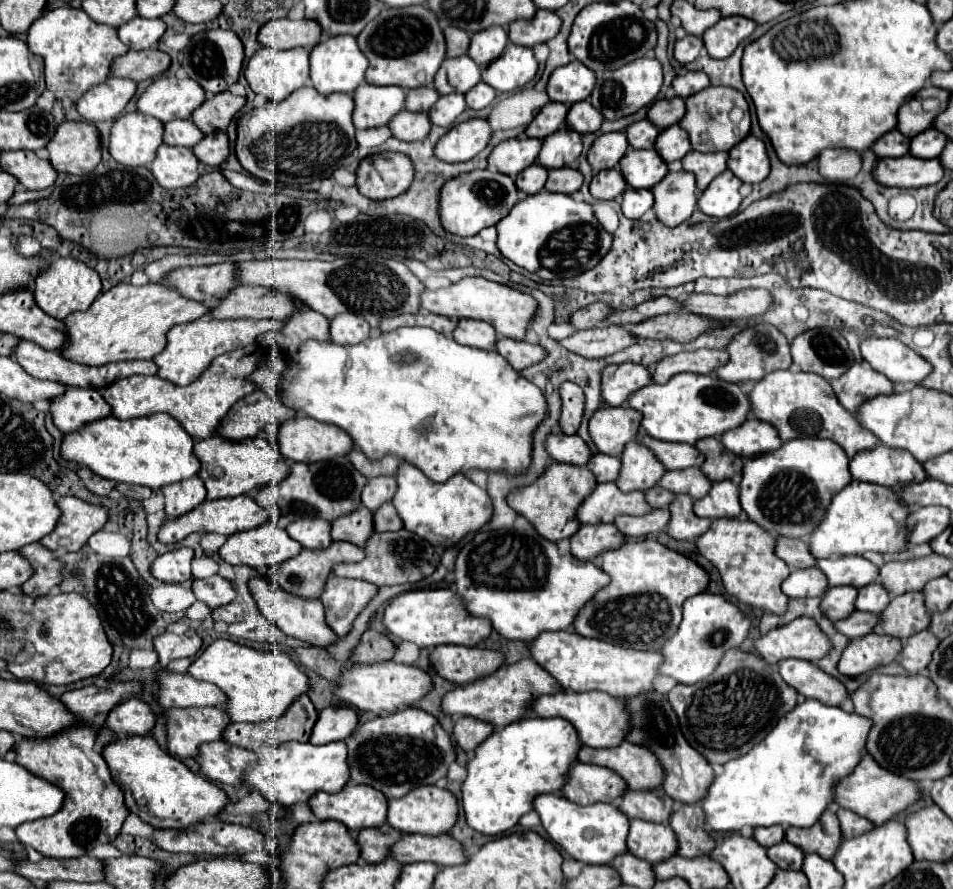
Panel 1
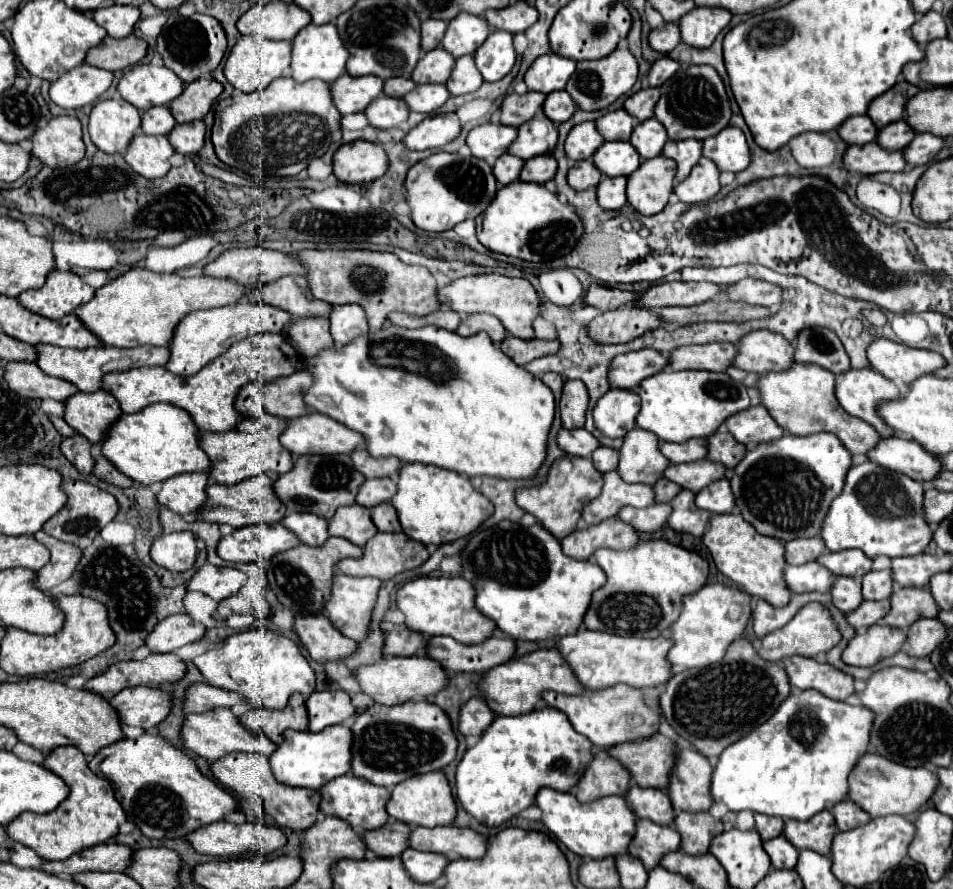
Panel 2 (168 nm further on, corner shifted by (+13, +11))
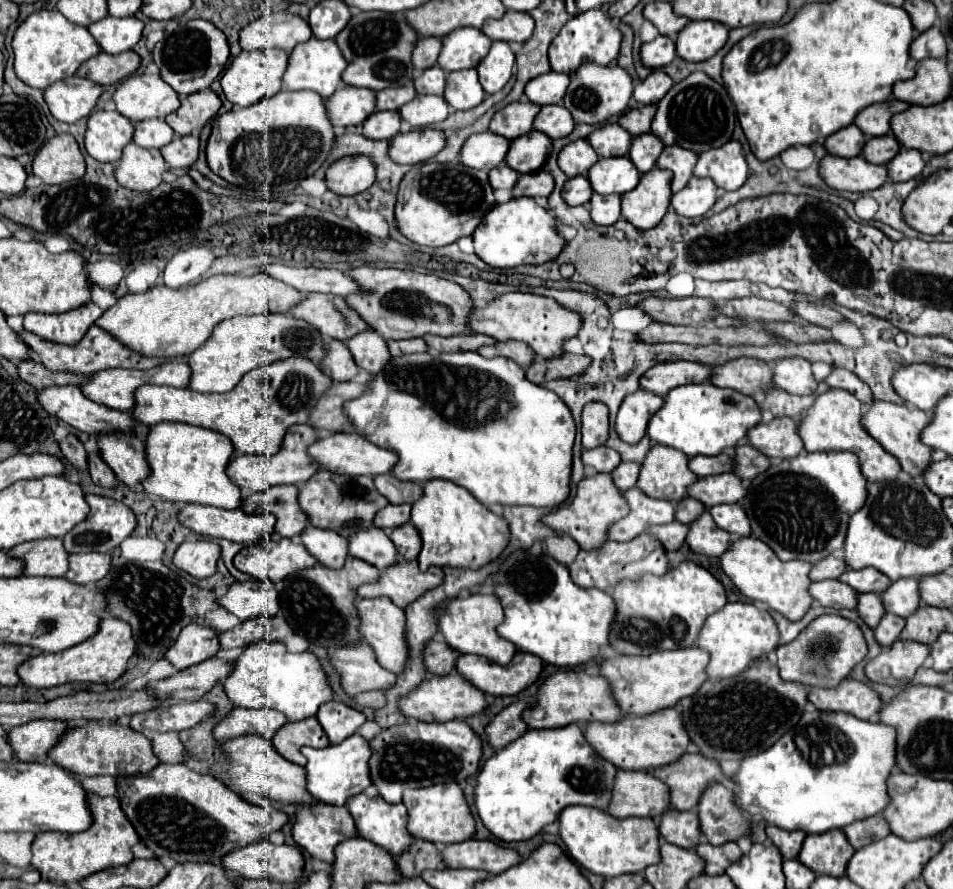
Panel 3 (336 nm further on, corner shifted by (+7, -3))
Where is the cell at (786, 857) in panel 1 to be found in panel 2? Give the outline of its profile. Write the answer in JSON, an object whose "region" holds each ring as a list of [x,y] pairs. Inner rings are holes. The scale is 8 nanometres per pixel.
{"region":[[[774,838],[772,842],[764,842],[764,850],[772,860],[772,866],[778,870],[792,870],[798,862],[798,850],[784,838]]]}

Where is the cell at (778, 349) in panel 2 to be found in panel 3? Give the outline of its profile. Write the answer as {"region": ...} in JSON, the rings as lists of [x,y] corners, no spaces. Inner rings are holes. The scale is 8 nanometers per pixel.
{"region":[[[790,356],[772,362],[772,384],[790,394],[814,394],[816,380],[810,362],[800,356]]]}

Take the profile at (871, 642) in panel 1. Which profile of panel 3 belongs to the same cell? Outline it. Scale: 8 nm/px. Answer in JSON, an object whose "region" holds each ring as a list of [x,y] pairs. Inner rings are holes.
{"region":[[[896,640],[892,648],[880,652],[874,660],[864,666],[866,676],[872,682],[888,684],[888,686],[906,686],[910,684],[914,672],[928,658],[930,648],[920,642]]]}

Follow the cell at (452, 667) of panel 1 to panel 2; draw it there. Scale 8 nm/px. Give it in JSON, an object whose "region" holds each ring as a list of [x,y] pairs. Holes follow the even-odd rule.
{"region":[[[434,636],[428,642],[428,656],[436,658],[446,672],[484,674],[514,658],[516,640],[488,638],[480,644],[460,644],[450,636]]]}

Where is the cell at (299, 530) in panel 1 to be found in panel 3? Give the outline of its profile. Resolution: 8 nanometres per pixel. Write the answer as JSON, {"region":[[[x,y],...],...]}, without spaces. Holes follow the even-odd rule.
{"region":[[[306,526],[300,534],[302,544],[310,554],[320,560],[322,566],[330,568],[342,568],[346,556],[348,556],[348,540],[338,536],[334,530],[322,530],[314,526]]]}

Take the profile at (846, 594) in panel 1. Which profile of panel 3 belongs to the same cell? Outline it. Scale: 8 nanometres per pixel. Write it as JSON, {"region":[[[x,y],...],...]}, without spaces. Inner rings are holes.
{"region":[[[866,592],[866,594],[858,594],[858,606],[856,606],[858,616],[870,626],[874,628],[878,624],[878,620],[884,616],[884,606],[878,594],[874,592]]]}

